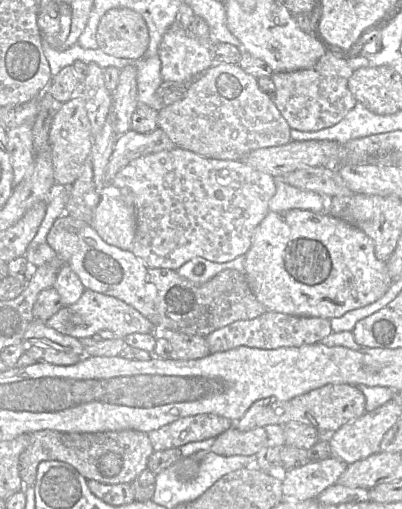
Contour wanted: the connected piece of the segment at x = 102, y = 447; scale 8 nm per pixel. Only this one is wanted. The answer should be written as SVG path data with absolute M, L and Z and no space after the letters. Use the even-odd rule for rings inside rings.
M40 430L31 434L28 447L20 455L20 477L24 486L34 486L37 467L42 461L62 461L73 466L86 480L95 480L104 484L132 483L132 481L147 468L150 455L154 452L147 433L137 430L120 430L104 432L61 432L55 430Z

